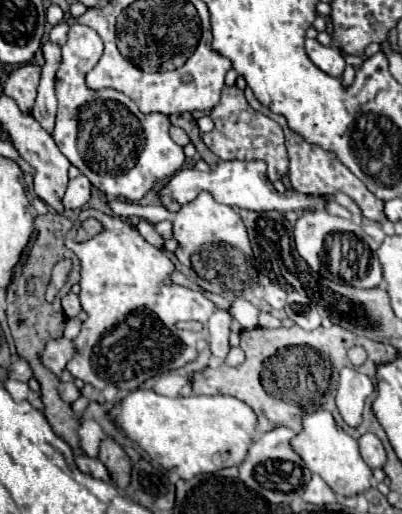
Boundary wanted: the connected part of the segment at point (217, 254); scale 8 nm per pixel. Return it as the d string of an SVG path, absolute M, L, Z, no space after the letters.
M201 192L193 202L179 212L171 212L162 205L141 206L133 202L117 202L109 198L109 208L121 217L139 216L149 222L169 220L173 224L173 238L177 240L177 260L193 272L199 280L209 282L211 292L225 292L227 296L243 296L257 286L257 270L253 268L253 250L247 238L245 224L239 212L231 206L215 202L209 192Z

